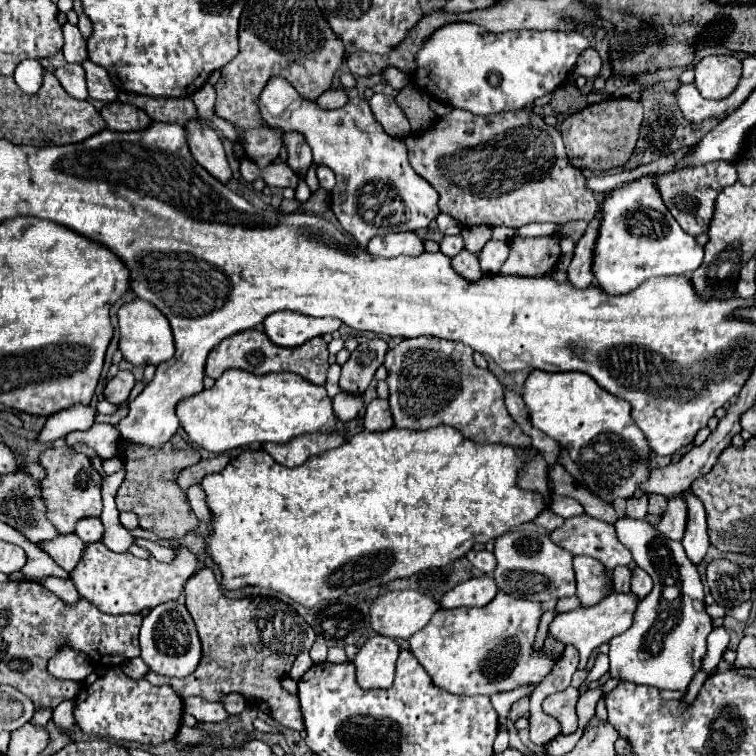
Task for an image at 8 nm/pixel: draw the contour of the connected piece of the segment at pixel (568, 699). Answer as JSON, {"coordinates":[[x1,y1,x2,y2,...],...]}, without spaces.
{"coordinates":[[566,688,564,694,554,694,554,696,548,696,544,702,542,702,542,708,548,716,554,716,560,726,562,726,562,732,564,734,570,734,578,728,578,718,576,718,576,702,578,702,578,688]]}

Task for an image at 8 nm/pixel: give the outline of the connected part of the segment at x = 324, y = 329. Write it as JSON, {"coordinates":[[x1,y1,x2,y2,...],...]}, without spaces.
{"coordinates":[[282,310,266,318,264,334,278,346,294,348,316,336,336,332,340,324,342,320,338,318,306,318,304,314,290,314,290,310]]}

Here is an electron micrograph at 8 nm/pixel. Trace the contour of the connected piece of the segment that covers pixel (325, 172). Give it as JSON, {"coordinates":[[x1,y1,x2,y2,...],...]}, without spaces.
{"coordinates":[[318,166,316,169,316,175,318,180,320,180,320,186,324,188,324,190,332,190,336,185,336,177,334,172,327,166]]}

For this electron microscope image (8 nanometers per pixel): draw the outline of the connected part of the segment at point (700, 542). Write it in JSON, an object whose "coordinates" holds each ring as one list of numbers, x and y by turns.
{"coordinates":[[690,490,684,492,684,500,688,506,688,524,682,538,682,546,688,558,694,564,698,564,710,546,708,534,706,534,706,510,704,510,704,504]]}

